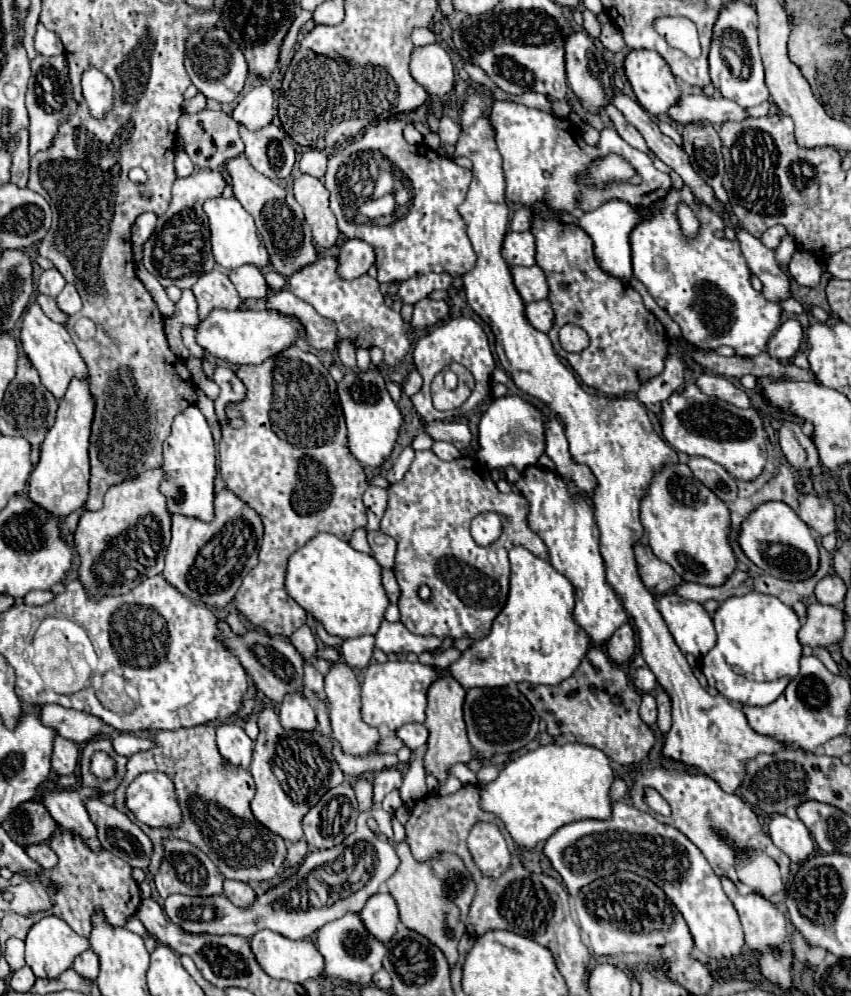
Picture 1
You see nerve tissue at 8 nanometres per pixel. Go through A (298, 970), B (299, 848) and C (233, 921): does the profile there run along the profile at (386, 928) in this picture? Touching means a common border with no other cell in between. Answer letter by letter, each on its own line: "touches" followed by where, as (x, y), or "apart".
A: apart
B: apart
C: touches (369, 899)

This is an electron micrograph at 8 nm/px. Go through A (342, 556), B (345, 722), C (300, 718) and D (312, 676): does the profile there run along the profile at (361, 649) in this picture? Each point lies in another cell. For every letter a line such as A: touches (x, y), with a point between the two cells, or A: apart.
A: touches (358, 636)
B: touches (349, 665)
C: apart
D: apart

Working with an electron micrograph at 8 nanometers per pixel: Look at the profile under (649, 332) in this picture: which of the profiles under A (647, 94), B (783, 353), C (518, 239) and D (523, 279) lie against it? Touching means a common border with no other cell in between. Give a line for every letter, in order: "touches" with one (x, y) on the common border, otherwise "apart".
A: apart
B: apart
C: touches (535, 246)
D: touches (545, 278)

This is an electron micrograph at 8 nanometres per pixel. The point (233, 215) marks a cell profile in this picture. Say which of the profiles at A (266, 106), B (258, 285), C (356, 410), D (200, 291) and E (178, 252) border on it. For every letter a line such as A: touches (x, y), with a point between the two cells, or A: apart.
A: apart
B: touches (246, 264)
C: apart
D: touches (221, 268)
E: touches (208, 227)

